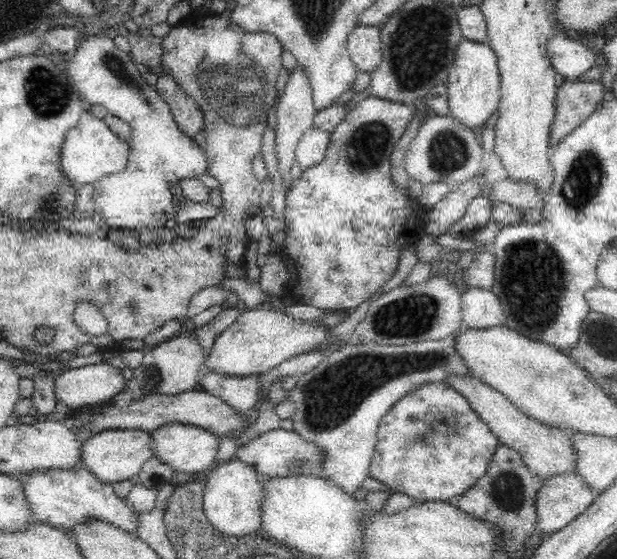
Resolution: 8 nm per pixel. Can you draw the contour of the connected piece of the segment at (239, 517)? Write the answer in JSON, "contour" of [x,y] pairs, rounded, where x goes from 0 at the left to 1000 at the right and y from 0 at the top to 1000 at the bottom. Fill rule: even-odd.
{"contour":[[[379,818],[366,828],[353,830],[334,850],[334,871],[329,886],[331,916],[340,937],[355,952],[371,959],[400,959],[417,955],[426,946],[423,919],[428,893],[429,852],[408,834]]]}

